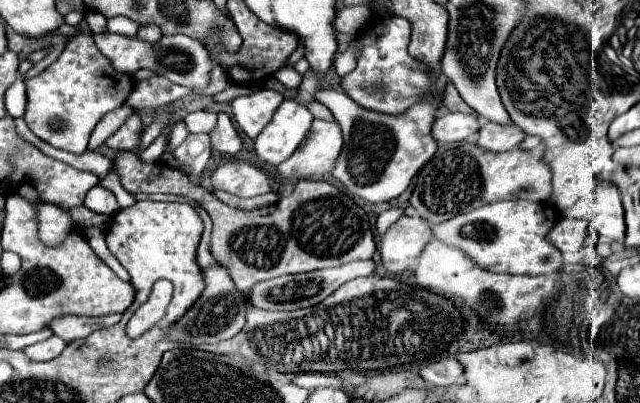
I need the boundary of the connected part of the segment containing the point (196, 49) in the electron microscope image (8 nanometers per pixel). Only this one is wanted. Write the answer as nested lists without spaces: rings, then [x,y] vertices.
[[[94,33],[92,35],[96,41],[96,47],[112,61],[112,65],[122,71],[122,73],[136,73],[138,69],[150,69],[156,71],[158,75],[164,75],[176,85],[184,87],[206,87],[208,85],[208,75],[212,69],[208,51],[202,47],[198,39],[186,37],[186,35],[164,35],[160,41],[150,43],[138,37],[128,37],[128,35],[118,35],[118,33]]]

